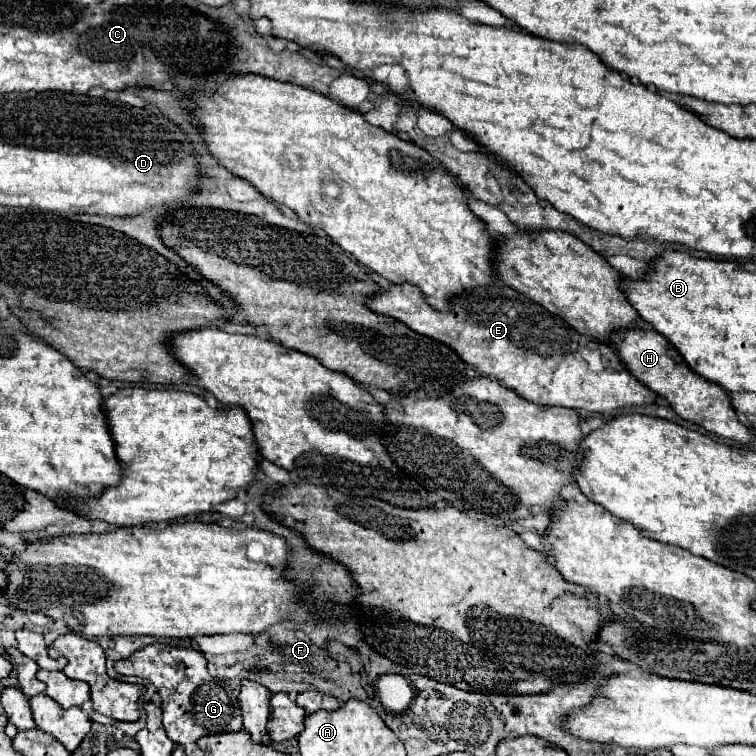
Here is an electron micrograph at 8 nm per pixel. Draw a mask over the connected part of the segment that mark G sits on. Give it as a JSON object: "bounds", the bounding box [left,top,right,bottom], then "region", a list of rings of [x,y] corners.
{"bounds":[115,643,243,751],"region":[[[153,643],[137,649],[131,657],[119,659],[115,671],[121,675],[137,675],[151,681],[163,699],[163,727],[167,737],[187,751],[197,747],[197,739],[225,731],[239,731],[243,717],[239,709],[239,691],[229,681],[215,681],[207,673],[207,661],[201,651]]]}

